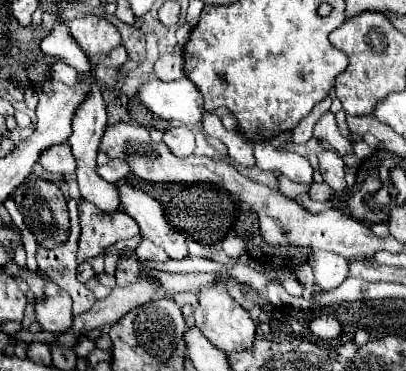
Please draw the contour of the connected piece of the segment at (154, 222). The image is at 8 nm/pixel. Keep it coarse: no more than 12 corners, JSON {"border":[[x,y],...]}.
{"border":[[119,185],[127,215],[171,259],[187,257],[185,237],[165,221],[159,201]]}

